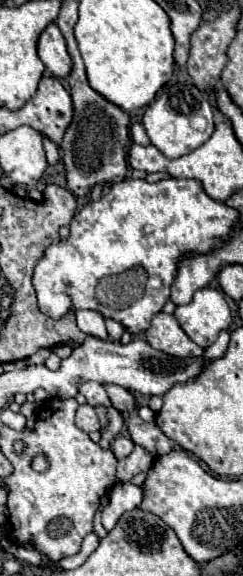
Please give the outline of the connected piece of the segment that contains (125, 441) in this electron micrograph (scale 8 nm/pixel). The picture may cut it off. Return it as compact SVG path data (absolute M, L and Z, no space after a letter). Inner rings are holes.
M118 435L118 437L112 441L110 449L112 449L112 453L116 455L116 459L124 459L124 457L128 457L128 455L130 455L130 451L134 449L134 443L132 443L132 439L130 439L130 437Z

